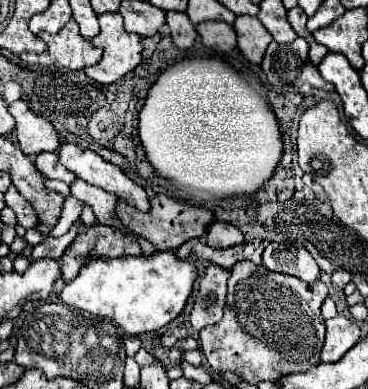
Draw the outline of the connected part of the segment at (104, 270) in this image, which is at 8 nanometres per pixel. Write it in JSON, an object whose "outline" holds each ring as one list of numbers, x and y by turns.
{"outline":[[172,250,154,252,152,256,122,256,114,260,96,258,82,266,78,276,66,284,58,296,64,304,88,310,100,318,110,318,126,334,136,336,172,322,184,310,196,276,196,266,176,258]]}

